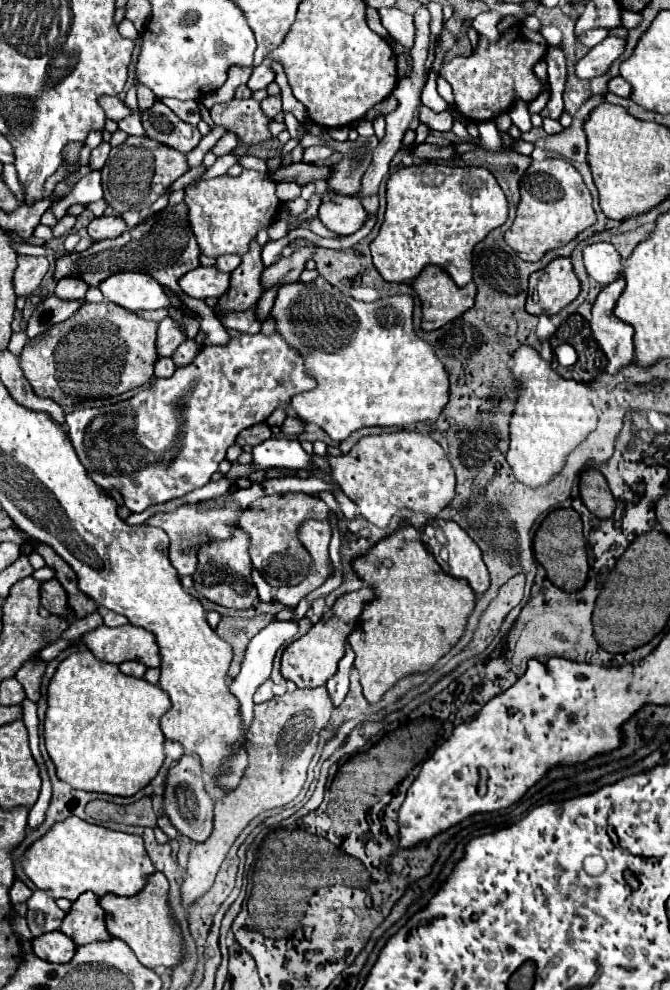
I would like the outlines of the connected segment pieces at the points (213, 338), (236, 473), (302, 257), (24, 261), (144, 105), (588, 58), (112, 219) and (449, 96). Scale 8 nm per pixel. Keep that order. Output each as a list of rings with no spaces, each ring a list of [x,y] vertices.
[[[183,296],[183,300],[187,300],[187,308],[199,312],[201,320],[201,334],[205,336],[203,346],[211,346],[211,344],[229,344],[231,336],[227,334],[227,328],[215,318],[213,310],[209,306],[205,306],[203,300],[189,300],[189,296]]]
[[[252,463],[246,465],[234,464],[232,465],[228,474],[225,474],[225,478],[232,479],[235,477],[248,477],[248,474],[252,473],[253,471]]]
[[[303,246],[303,248],[295,250],[291,258],[281,258],[277,264],[265,268],[263,276],[261,276],[263,290],[269,290],[273,286],[279,288],[279,286],[297,282],[299,274],[305,268],[305,262],[311,258],[311,254],[313,254],[313,248],[311,246]]]
[[[19,256],[13,274],[15,294],[23,298],[31,296],[39,288],[47,270],[49,270],[49,260],[45,256]]]
[[[135,84],[137,86],[137,100],[139,100],[139,110],[147,110],[155,100],[157,96],[151,92],[151,88],[143,86],[143,84]]]
[[[615,36],[605,38],[575,64],[575,76],[579,76],[581,80],[589,80],[605,74],[611,62],[621,56],[623,48],[625,48],[625,38],[615,38]]]
[[[99,216],[87,226],[87,232],[93,240],[115,238],[115,236],[121,236],[125,230],[127,230],[127,224],[119,216]]]
[[[443,78],[437,80],[437,92],[439,92],[439,96],[441,96],[449,106],[455,104],[455,96],[453,96],[453,90],[451,90],[451,86],[449,86],[447,80],[443,80]]]

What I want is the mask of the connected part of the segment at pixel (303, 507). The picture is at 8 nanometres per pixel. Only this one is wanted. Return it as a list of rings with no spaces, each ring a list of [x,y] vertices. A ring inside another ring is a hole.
[[[287,492],[287,494],[275,494],[261,498],[252,502],[246,509],[239,518],[239,524],[251,536],[251,560],[257,572],[263,576],[263,580],[273,590],[279,590],[281,586],[295,586],[303,578],[307,578],[313,560],[297,536],[299,526],[311,518],[327,520],[329,516],[327,504],[313,494]]]

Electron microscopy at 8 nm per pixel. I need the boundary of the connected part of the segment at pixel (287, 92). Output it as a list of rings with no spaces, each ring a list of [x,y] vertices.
[[[273,62],[271,68],[275,71],[275,82],[280,87],[282,97],[282,112],[292,113],[299,122],[303,123],[308,120],[306,108],[294,96],[288,84],[283,67],[278,62]]]

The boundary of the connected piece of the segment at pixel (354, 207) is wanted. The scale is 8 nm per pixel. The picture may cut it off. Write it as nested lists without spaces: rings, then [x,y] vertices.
[[[333,190],[323,192],[319,206],[319,220],[333,232],[349,236],[365,224],[367,212],[355,196],[337,194]]]

